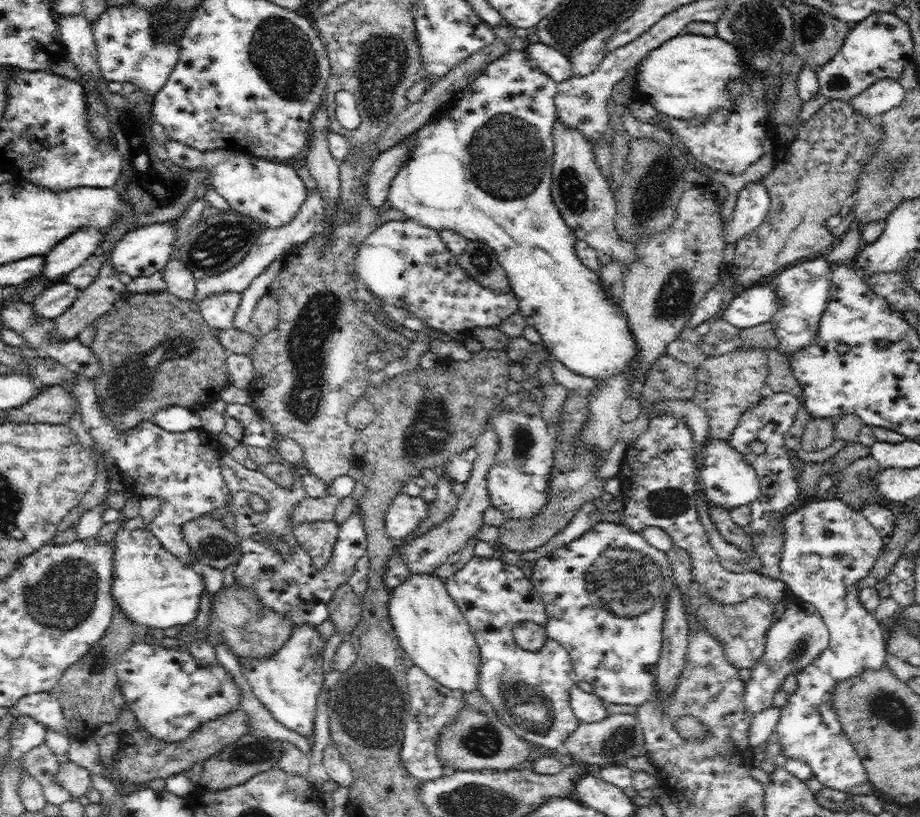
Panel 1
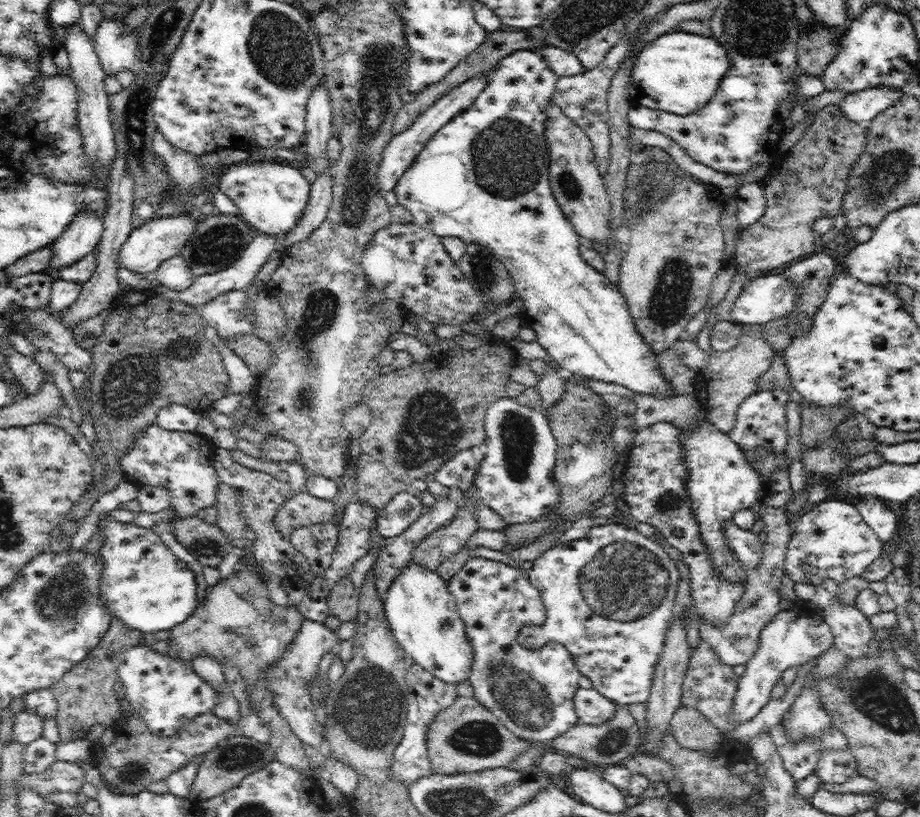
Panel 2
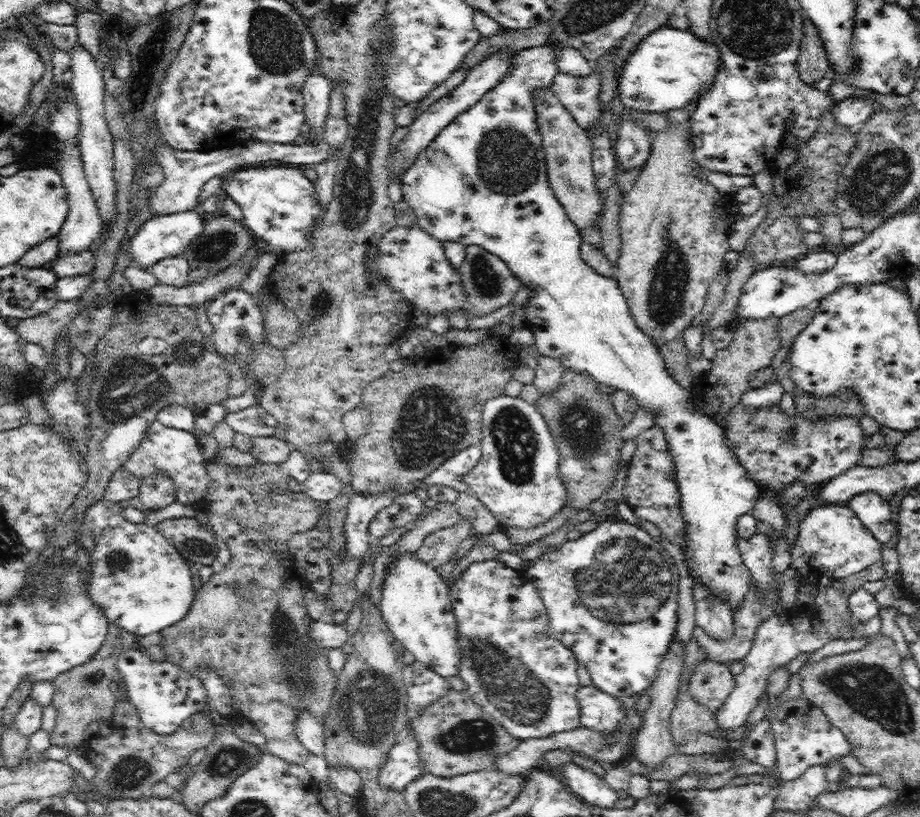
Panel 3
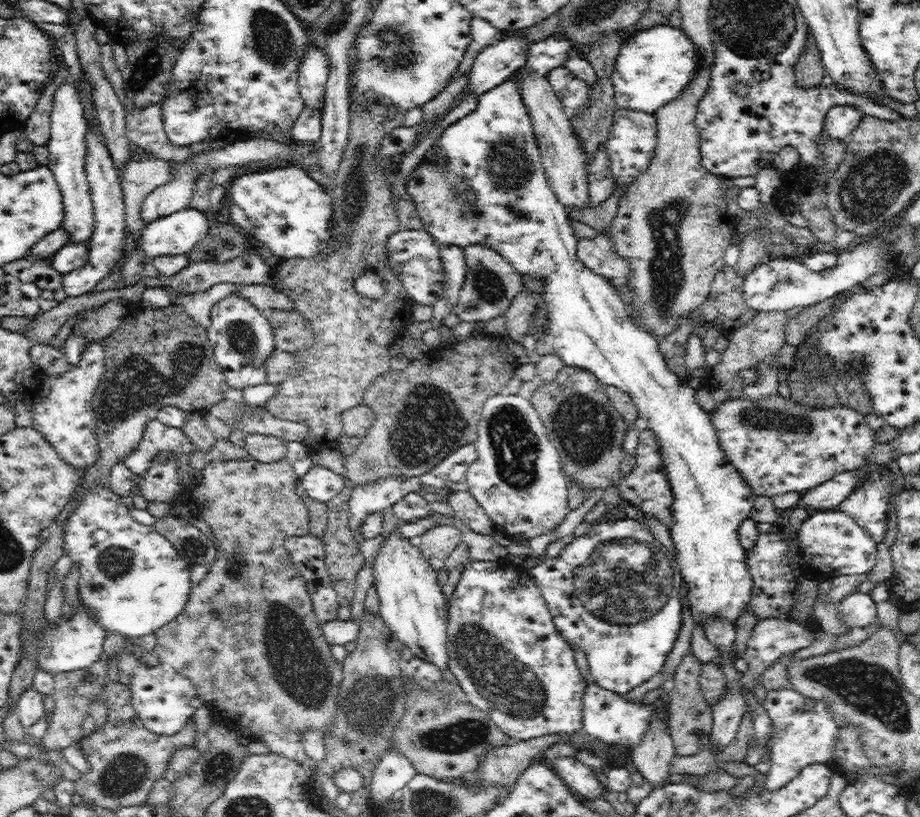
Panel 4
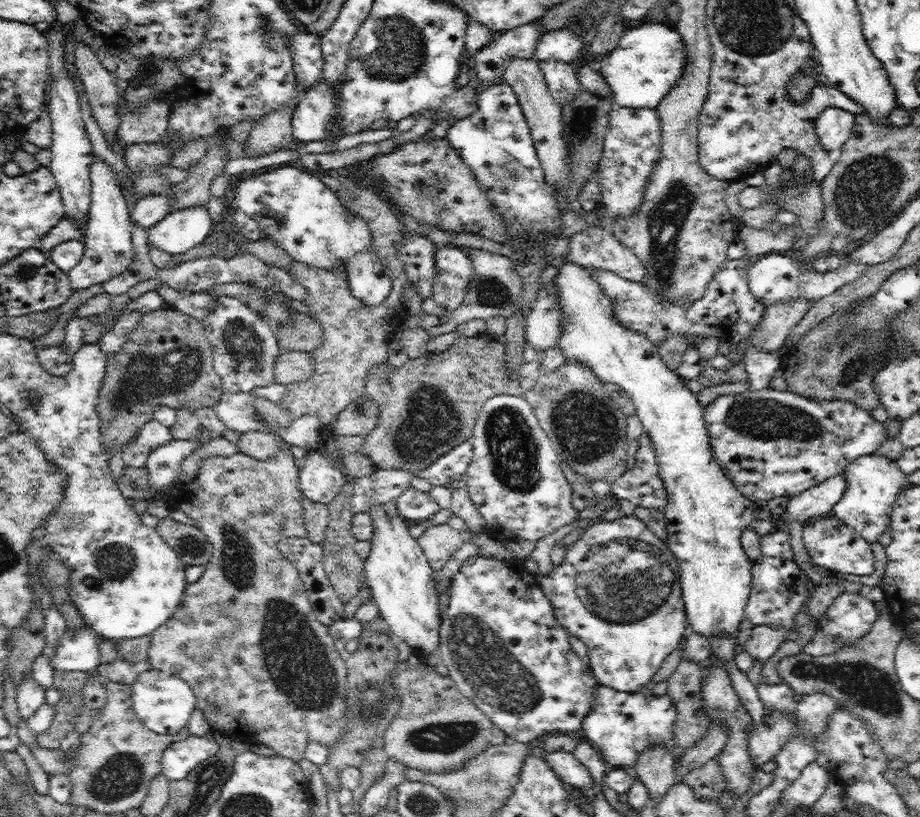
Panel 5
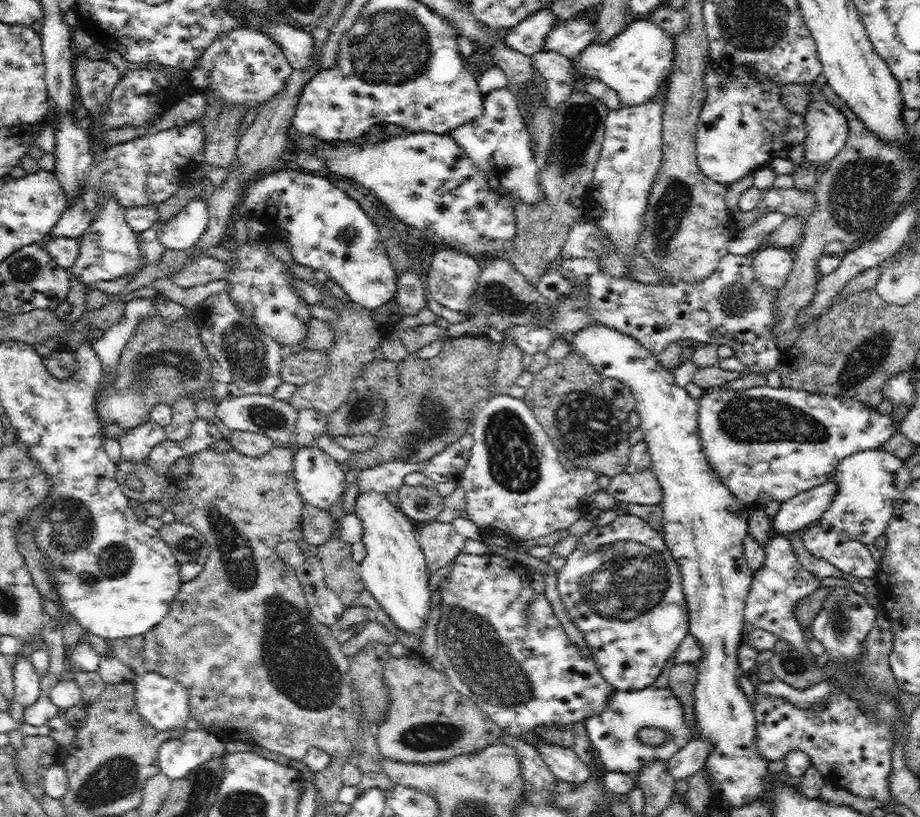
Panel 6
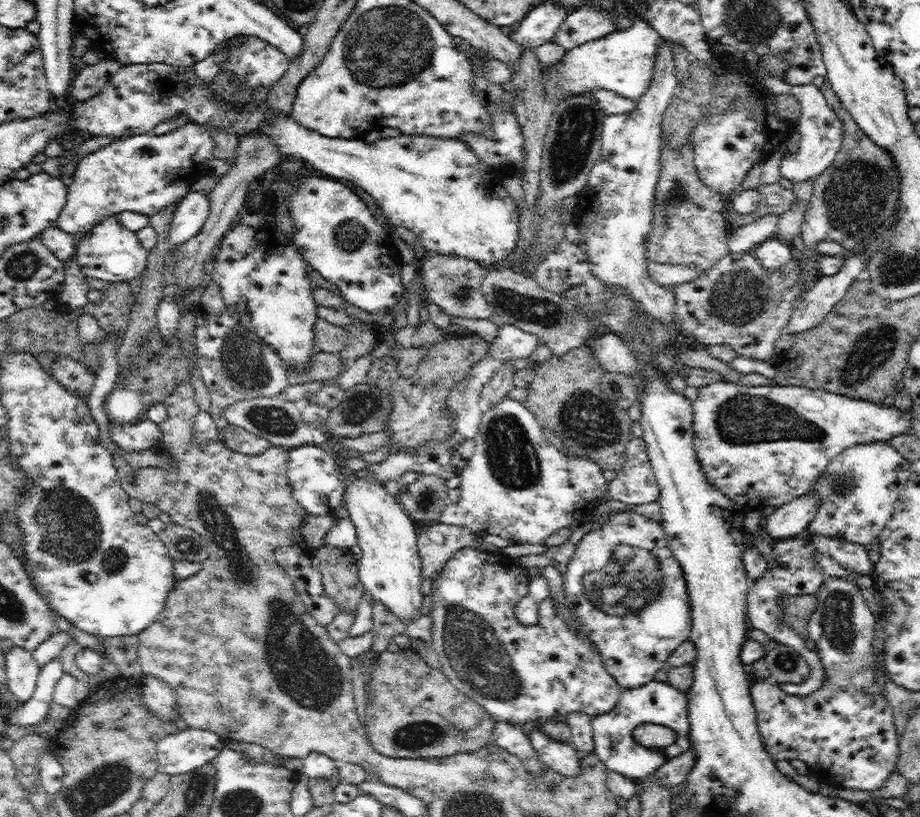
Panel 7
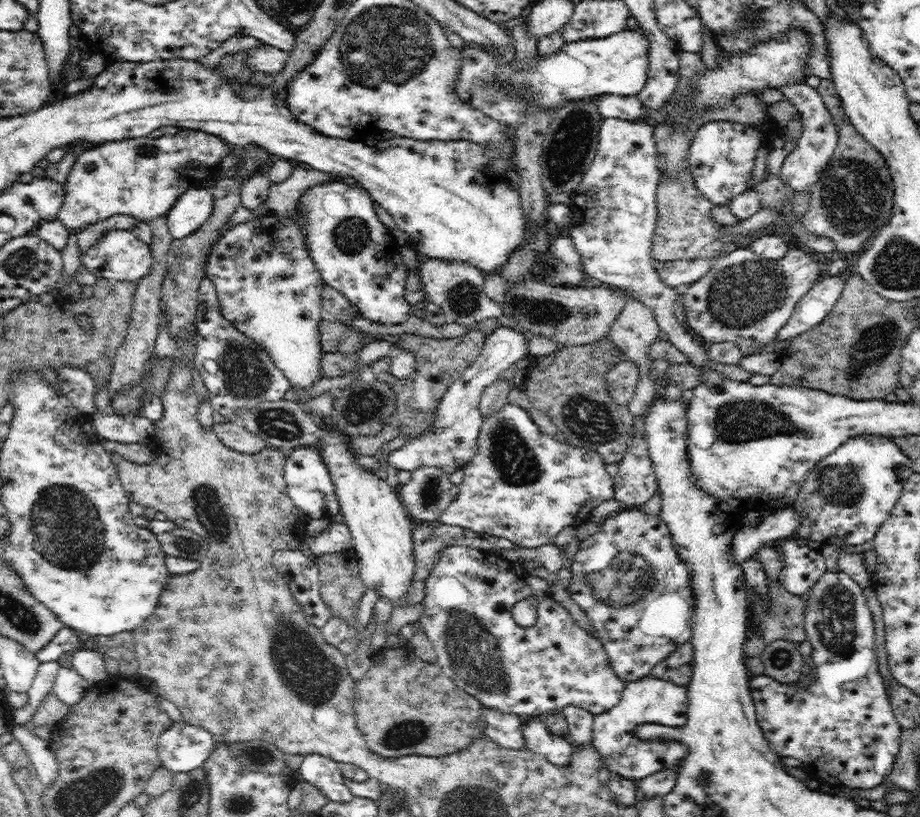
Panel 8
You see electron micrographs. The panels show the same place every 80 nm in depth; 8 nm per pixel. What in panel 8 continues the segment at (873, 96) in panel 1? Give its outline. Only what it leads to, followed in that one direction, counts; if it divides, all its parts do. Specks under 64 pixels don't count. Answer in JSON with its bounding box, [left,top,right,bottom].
[777,82,838,192]

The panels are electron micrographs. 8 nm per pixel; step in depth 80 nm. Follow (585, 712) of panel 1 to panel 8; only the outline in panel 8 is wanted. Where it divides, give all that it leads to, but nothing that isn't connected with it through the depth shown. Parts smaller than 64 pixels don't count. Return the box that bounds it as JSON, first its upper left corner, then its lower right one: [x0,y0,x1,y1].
[592,675,687,780]

